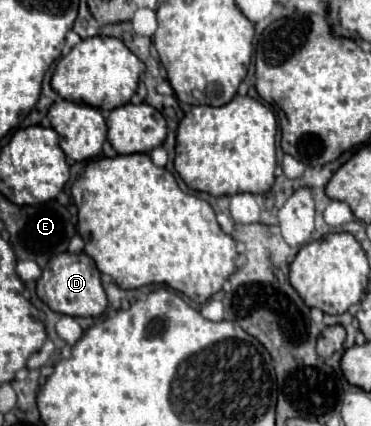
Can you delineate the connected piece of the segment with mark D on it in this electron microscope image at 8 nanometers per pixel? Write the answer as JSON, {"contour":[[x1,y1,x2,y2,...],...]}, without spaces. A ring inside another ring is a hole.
{"contour":[[63,252,53,256,45,266,41,278,37,280,37,296,53,312,67,314,67,316,101,316,107,308,107,296,99,280,99,270,95,262,83,252,79,254]]}

